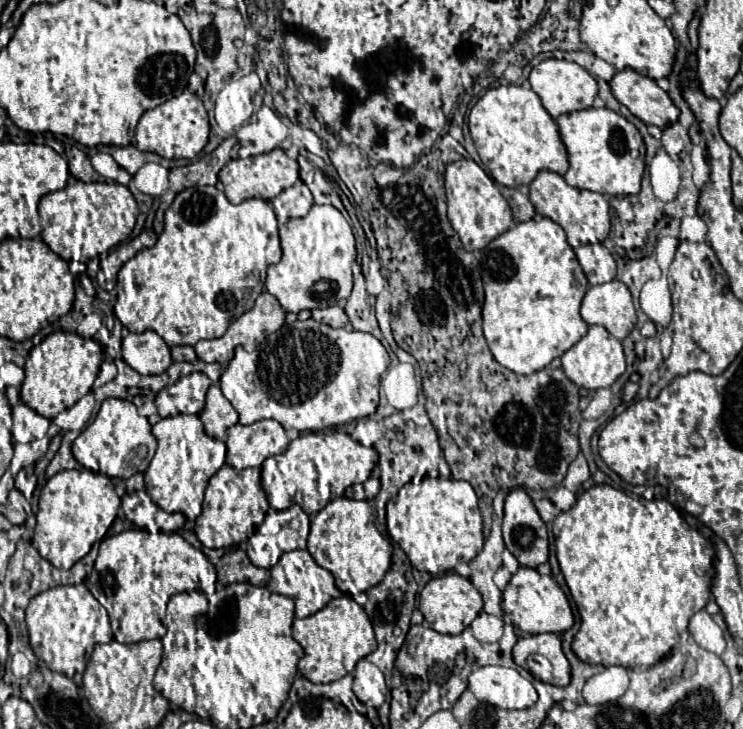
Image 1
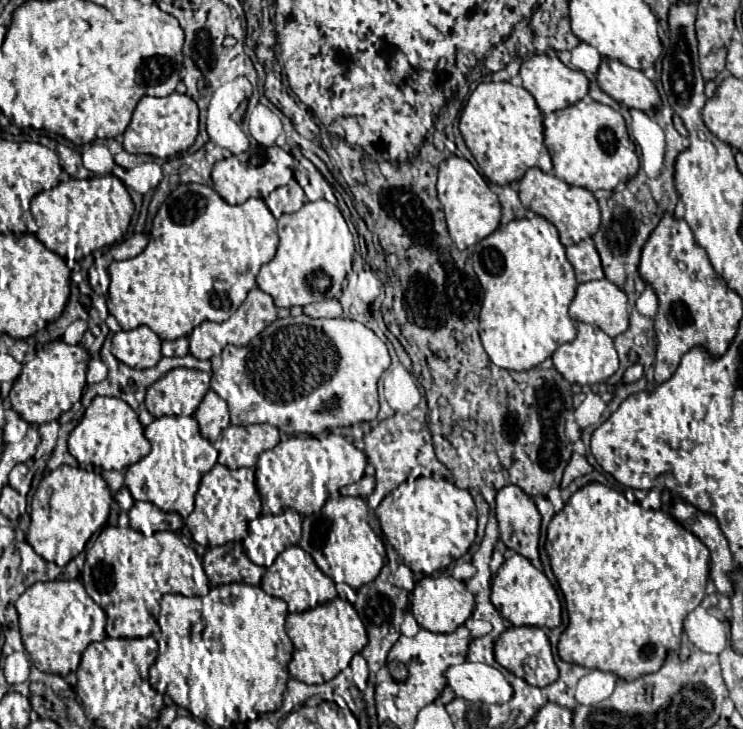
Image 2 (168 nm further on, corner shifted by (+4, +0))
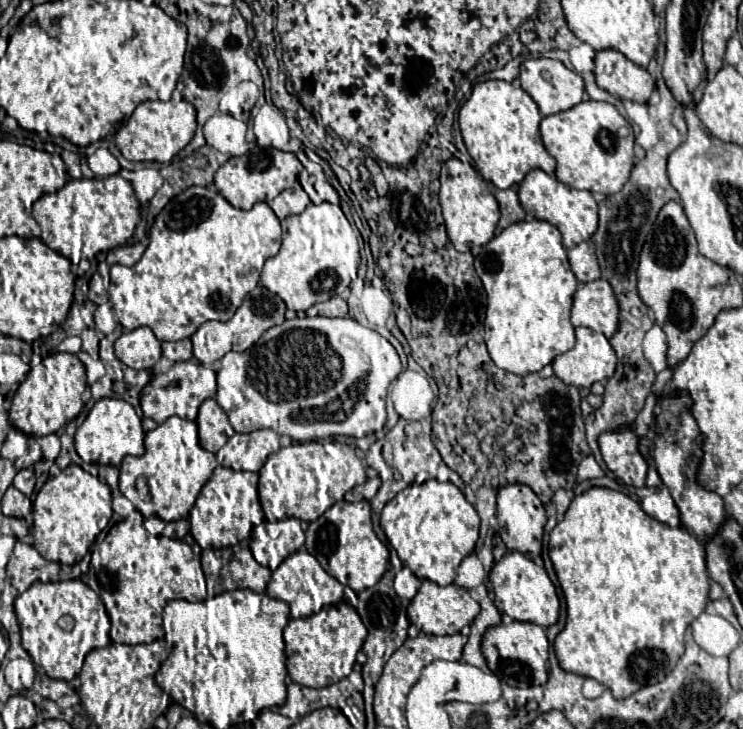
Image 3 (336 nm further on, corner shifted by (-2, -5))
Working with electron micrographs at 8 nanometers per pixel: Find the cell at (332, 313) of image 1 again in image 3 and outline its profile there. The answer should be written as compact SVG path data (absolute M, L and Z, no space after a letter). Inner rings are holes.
M331 297L325 303L315 303L311 309L307 309L309 317L347 317L347 303L341 297Z

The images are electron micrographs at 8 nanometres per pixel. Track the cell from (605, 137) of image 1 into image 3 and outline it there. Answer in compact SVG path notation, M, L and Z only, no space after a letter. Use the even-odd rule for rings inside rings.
M589 99L563 113L543 117L541 137L545 149L557 161L557 179L569 187L613 195L623 189L631 175L635 157L633 129L609 103Z

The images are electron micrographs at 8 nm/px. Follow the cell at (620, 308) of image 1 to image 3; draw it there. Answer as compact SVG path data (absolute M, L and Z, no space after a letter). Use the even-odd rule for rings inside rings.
M605 279L583 283L577 289L573 297L571 323L573 327L599 331L605 337L615 335L615 329L619 329L619 303L615 301L615 293Z

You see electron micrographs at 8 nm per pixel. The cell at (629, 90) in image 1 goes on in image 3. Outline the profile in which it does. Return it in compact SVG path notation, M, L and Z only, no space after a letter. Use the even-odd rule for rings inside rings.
M613 49L597 51L595 79L601 89L609 91L621 101L629 99L645 105L655 91L655 81L651 79L651 75Z

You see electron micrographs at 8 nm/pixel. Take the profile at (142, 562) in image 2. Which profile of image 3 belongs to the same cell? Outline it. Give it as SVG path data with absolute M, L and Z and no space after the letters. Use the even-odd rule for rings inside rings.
M137 510L121 523L115 523L105 541L93 549L91 567L85 581L107 607L111 627L119 635L117 641L127 645L163 639L161 615L165 601L203 601L207 597L200 557L191 551L191 546L183 539L149 535L143 529L143 516Z

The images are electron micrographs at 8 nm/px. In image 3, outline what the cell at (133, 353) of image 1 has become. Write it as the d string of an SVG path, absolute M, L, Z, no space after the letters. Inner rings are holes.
M139 327L115 341L115 355L131 369L151 369L161 357L161 341L149 327Z

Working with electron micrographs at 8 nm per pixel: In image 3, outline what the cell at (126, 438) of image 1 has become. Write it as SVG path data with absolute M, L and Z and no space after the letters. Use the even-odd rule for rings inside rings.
M99 399L75 433L75 449L85 463L119 467L125 455L143 455L143 429L135 409L123 399Z

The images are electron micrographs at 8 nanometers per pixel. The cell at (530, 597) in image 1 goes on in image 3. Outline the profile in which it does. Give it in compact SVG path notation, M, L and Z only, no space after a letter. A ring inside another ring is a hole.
M511 551L505 553L505 557L495 563L489 575L495 591L495 607L499 613L509 615L515 621L529 621L541 627L551 627L559 619L559 597L555 591L555 585L551 583L547 571L543 567L537 567L529 557Z

